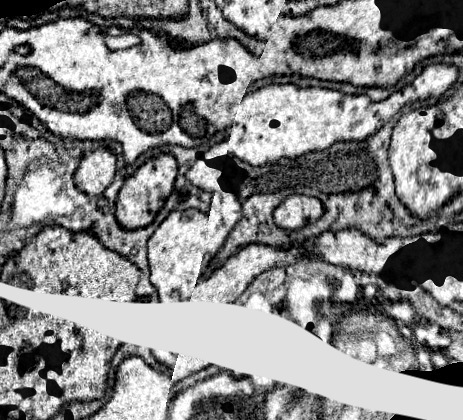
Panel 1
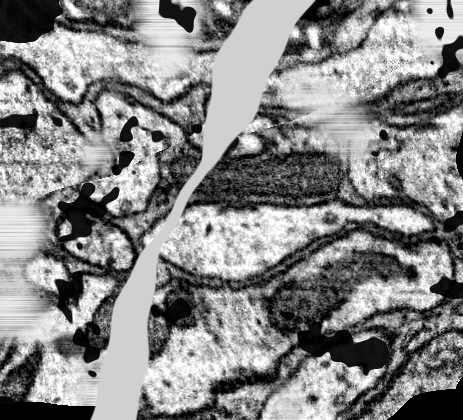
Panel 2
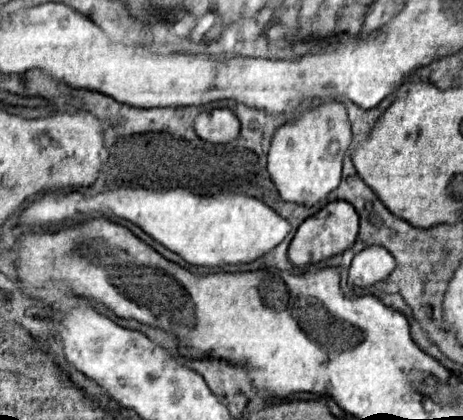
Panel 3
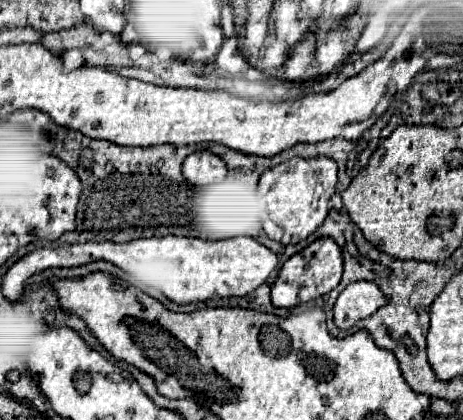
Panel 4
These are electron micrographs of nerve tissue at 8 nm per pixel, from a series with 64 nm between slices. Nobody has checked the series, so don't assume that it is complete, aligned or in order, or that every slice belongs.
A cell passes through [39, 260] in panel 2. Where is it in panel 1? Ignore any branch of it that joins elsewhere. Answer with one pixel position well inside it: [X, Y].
[94, 172]

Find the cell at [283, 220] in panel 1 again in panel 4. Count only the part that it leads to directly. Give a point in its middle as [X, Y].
[204, 168]

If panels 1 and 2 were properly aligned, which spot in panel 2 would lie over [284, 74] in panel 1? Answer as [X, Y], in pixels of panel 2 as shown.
[258, 282]

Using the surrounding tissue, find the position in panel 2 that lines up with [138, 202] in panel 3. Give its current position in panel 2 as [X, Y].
[316, 219]

